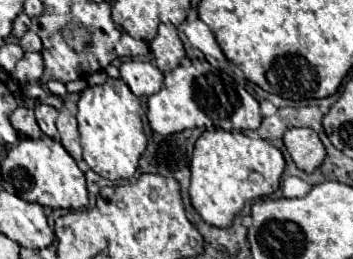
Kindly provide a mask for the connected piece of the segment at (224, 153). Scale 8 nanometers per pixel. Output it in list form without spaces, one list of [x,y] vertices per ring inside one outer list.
[[[204,131],[190,161],[192,207],[208,225],[230,227],[246,201],[266,197],[278,189],[284,165],[284,155],[264,139],[250,139],[240,131]]]

